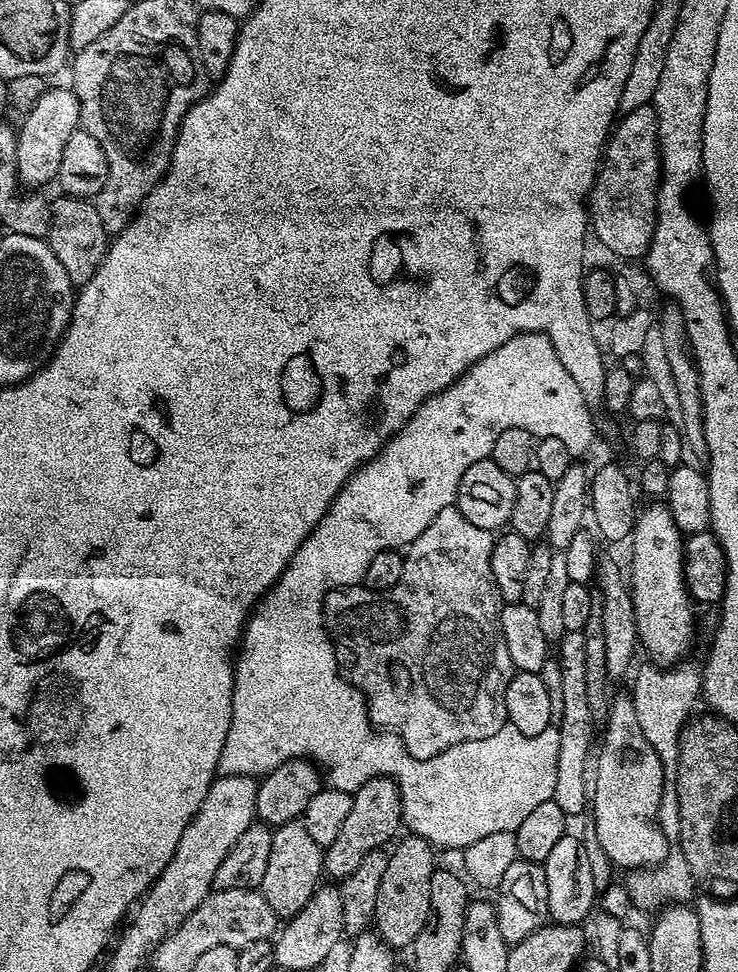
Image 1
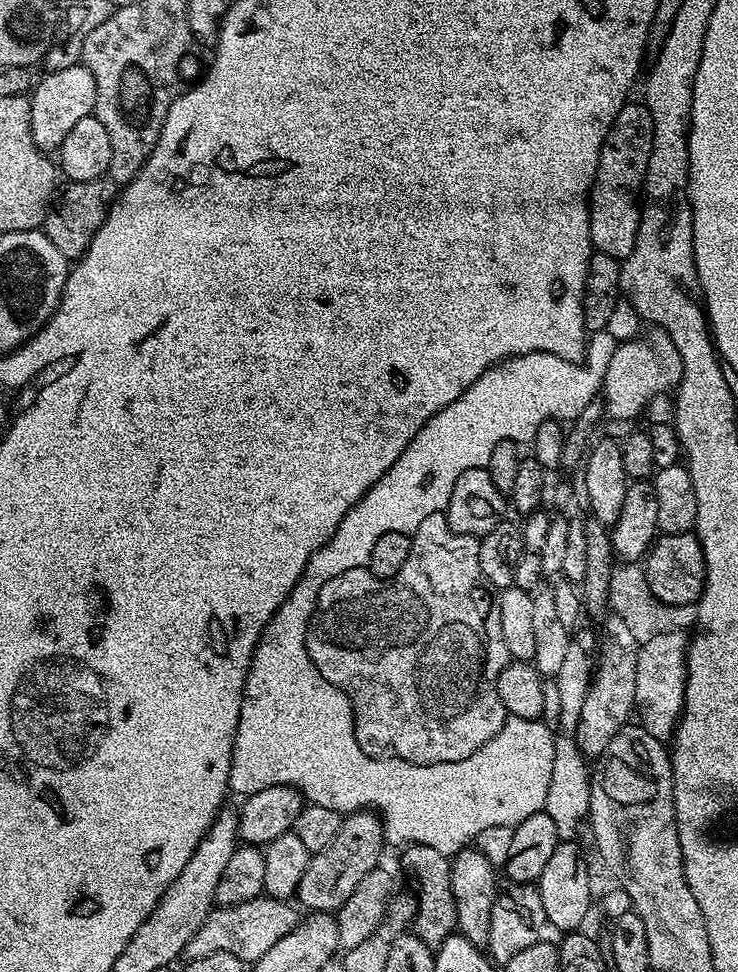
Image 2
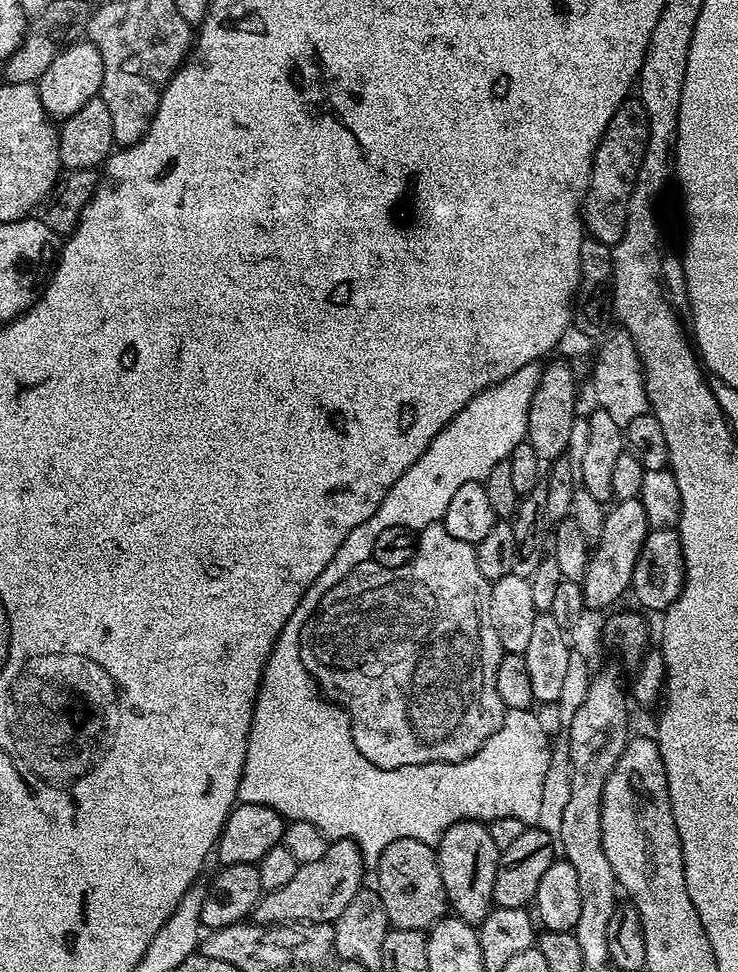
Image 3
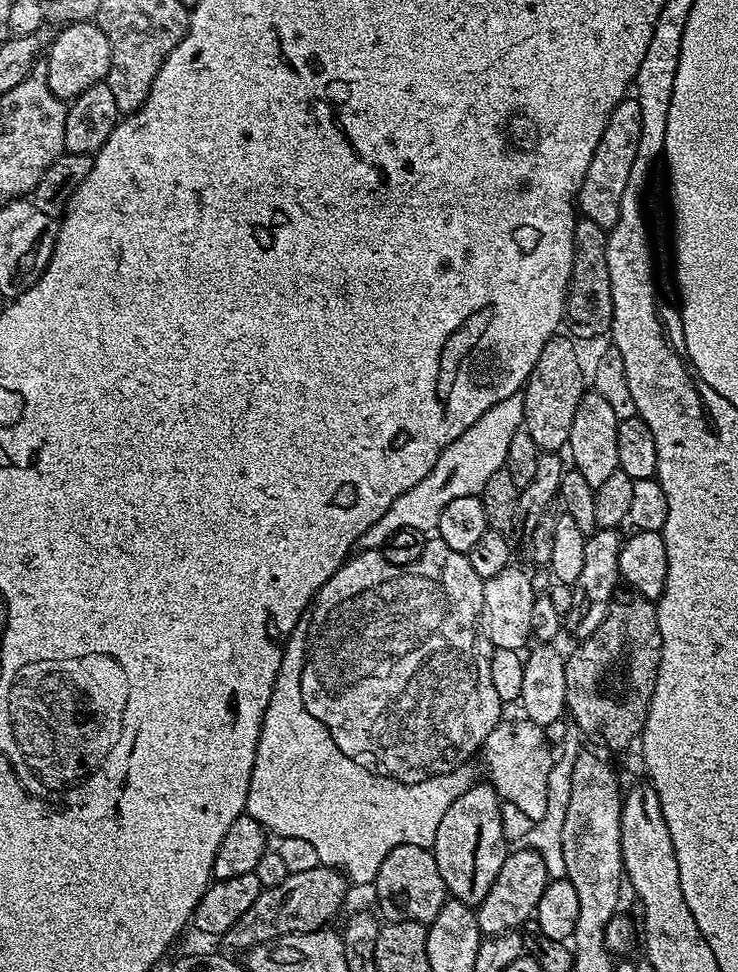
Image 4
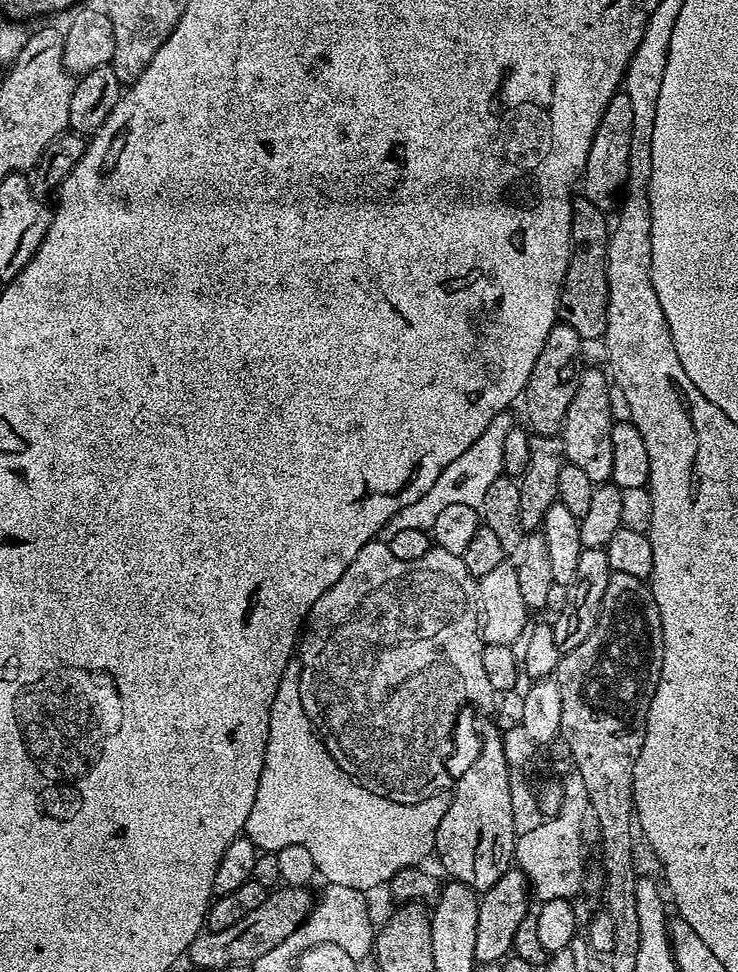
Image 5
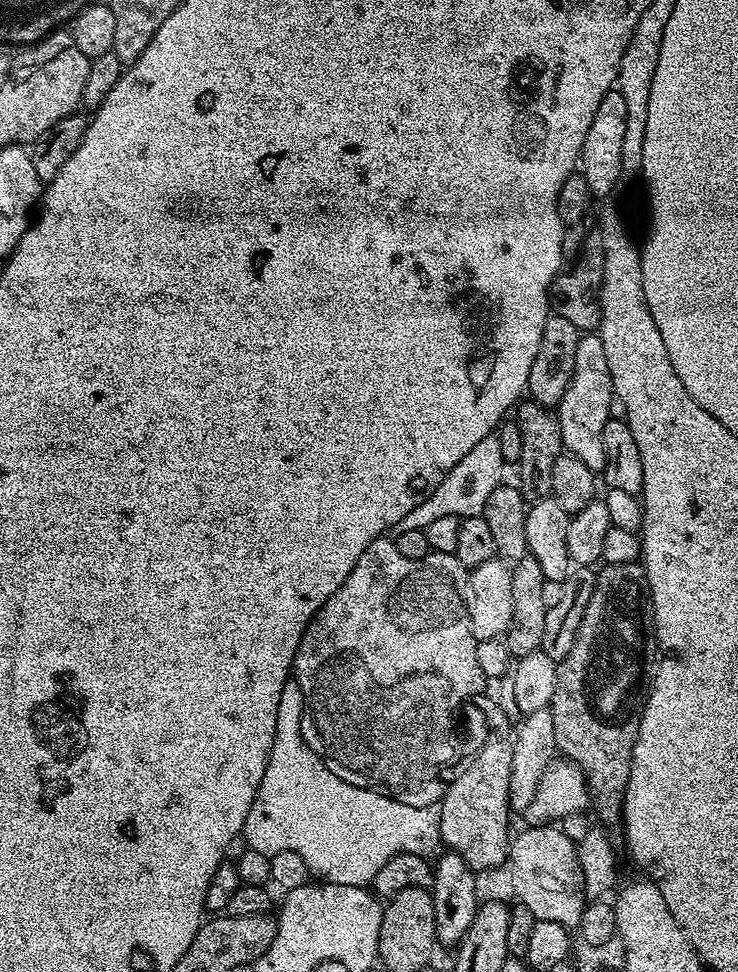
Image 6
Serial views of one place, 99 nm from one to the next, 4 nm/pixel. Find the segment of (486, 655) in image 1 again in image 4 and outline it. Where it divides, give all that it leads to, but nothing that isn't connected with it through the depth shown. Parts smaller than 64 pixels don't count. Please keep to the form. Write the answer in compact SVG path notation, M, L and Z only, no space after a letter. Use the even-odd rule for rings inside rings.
M432 538L422 550L422 558L418 558L412 564L390 562L380 550L357 551L320 587L310 608L308 650L304 654L302 674L302 702L306 702L306 710L310 710L310 714L314 714L314 718L318 718L318 722L322 722L326 730L330 730L330 738L334 738L338 750L342 750L346 758L350 758L355 764L361 764L363 768L371 768L378 776L390 776L393 780L412 782L417 778L453 772L456 767L468 762L475 752L477 755L483 749L488 735L502 722L502 703L497 691L494 690L490 676L494 649L482 627L484 582L482 577L474 574L474 566L470 566L465 553L450 550L446 542Z

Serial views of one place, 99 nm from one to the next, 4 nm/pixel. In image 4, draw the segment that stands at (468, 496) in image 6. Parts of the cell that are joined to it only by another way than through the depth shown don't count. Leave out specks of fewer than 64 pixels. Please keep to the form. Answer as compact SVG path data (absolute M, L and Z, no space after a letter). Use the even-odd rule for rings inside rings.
M523 395L502 398L502 402L490 406L490 410L486 410L486 414L482 414L482 418L478 418L478 422L470 426L470 430L466 430L457 440L450 442L450 446L442 450L438 462L434 462L434 470L426 474L426 478L422 478L418 486L394 498L386 514L382 514L382 518L378 518L378 522L374 522L374 526L370 526L366 534L362 534L358 541L359 547L364 550L383 549L385 542L403 528L413 528L425 534L431 533L431 528L432 531L439 529L442 510L446 510L446 506L450 506L454 498L479 496L487 480L504 467L506 450L510 450L510 438L514 438L523 422Z

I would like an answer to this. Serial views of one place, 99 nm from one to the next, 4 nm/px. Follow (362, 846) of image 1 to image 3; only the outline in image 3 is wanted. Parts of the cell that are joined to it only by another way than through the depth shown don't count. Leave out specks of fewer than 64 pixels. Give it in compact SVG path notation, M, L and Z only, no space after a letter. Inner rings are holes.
M333 840L318 862L299 865L290 882L280 889L265 891L254 909L257 924L332 924L350 906L350 898L365 883L364 855L353 840Z

